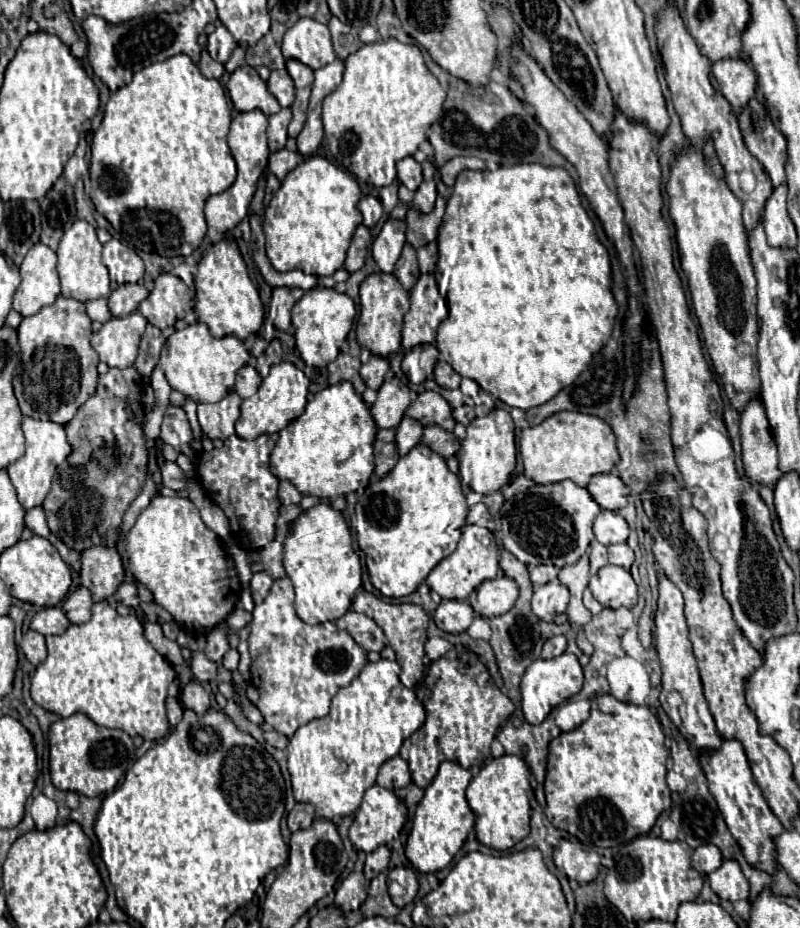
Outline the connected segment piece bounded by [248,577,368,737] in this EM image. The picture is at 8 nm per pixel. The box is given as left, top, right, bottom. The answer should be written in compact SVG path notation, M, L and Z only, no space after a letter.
M288 577L276 579L268 597L254 607L248 647L252 657L250 683L260 693L260 711L266 723L278 733L292 737L294 731L330 709L330 701L338 689L356 679L368 663L366 651L340 631L332 621L306 625L294 611L294 587Z

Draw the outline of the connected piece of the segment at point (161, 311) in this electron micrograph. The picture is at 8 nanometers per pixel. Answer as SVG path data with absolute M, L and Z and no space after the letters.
M160 273L154 279L154 289L140 303L138 311L148 323L158 329L168 329L183 319L193 305L190 289L172 273Z

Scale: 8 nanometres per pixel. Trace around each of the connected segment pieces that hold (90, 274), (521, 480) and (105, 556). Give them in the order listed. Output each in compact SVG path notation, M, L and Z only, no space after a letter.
M74 221L60 239L58 247L58 275L62 281L62 295L76 301L92 301L100 297L110 297L110 279L108 269L102 265L102 243L96 237L94 225L88 221Z
M518 475L508 487L503 488L502 493L505 500L510 500L517 493L526 492L529 488L531 488L535 483L525 477L524 475Z
M92 547L82 553L82 585L92 591L94 601L108 599L124 581L124 565L120 553L108 547Z

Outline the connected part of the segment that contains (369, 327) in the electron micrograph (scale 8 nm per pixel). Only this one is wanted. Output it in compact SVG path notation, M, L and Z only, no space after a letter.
M372 273L360 285L360 317L356 323L356 339L360 347L370 349L374 355L388 357L400 349L402 319L408 311L408 291L396 281L392 273Z

